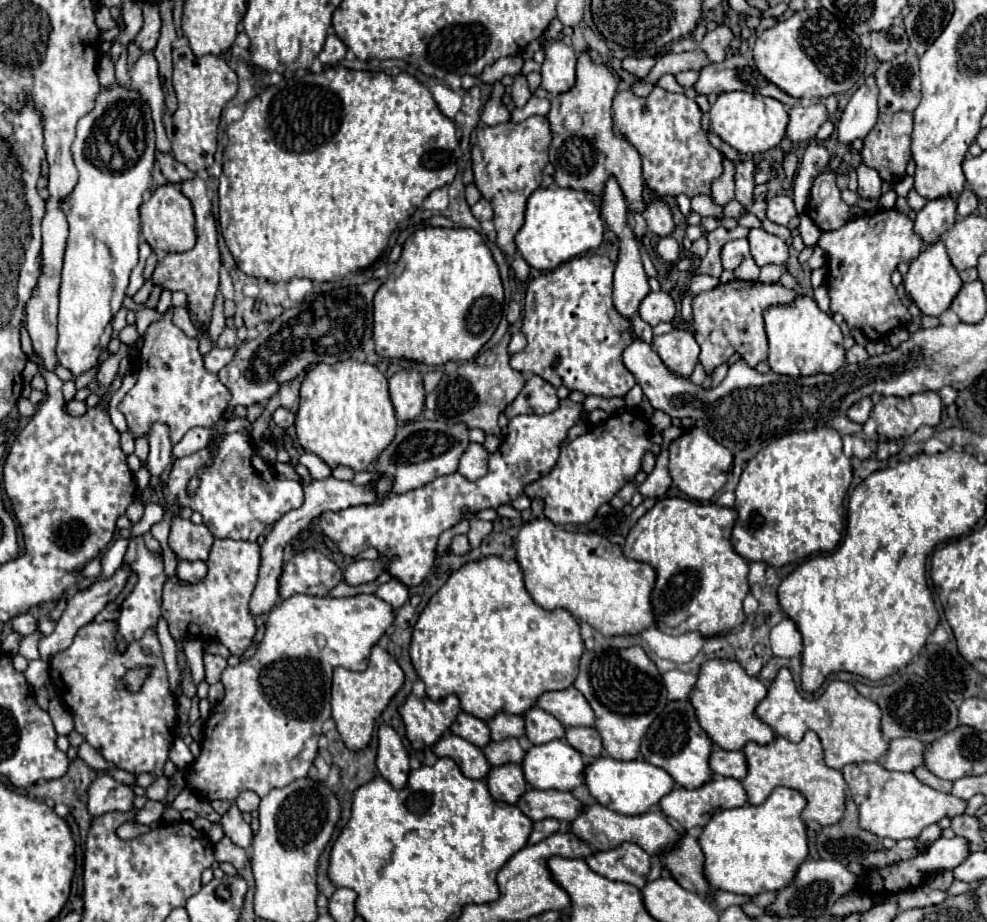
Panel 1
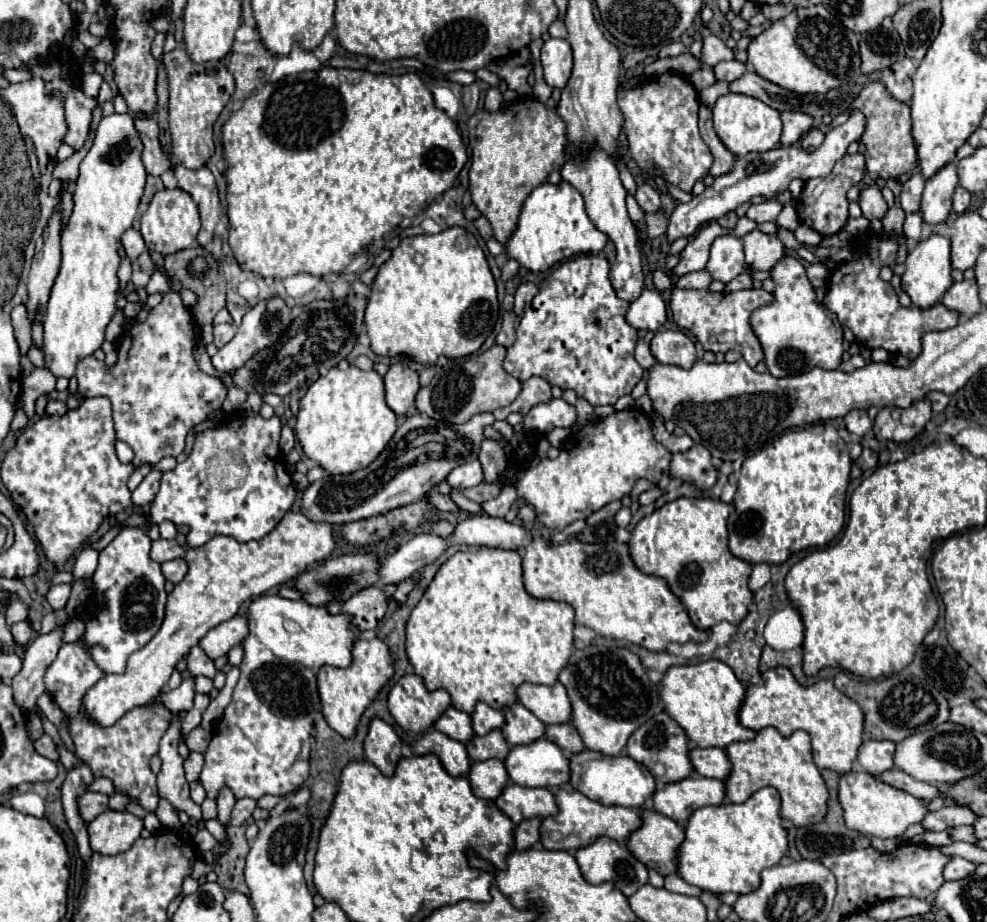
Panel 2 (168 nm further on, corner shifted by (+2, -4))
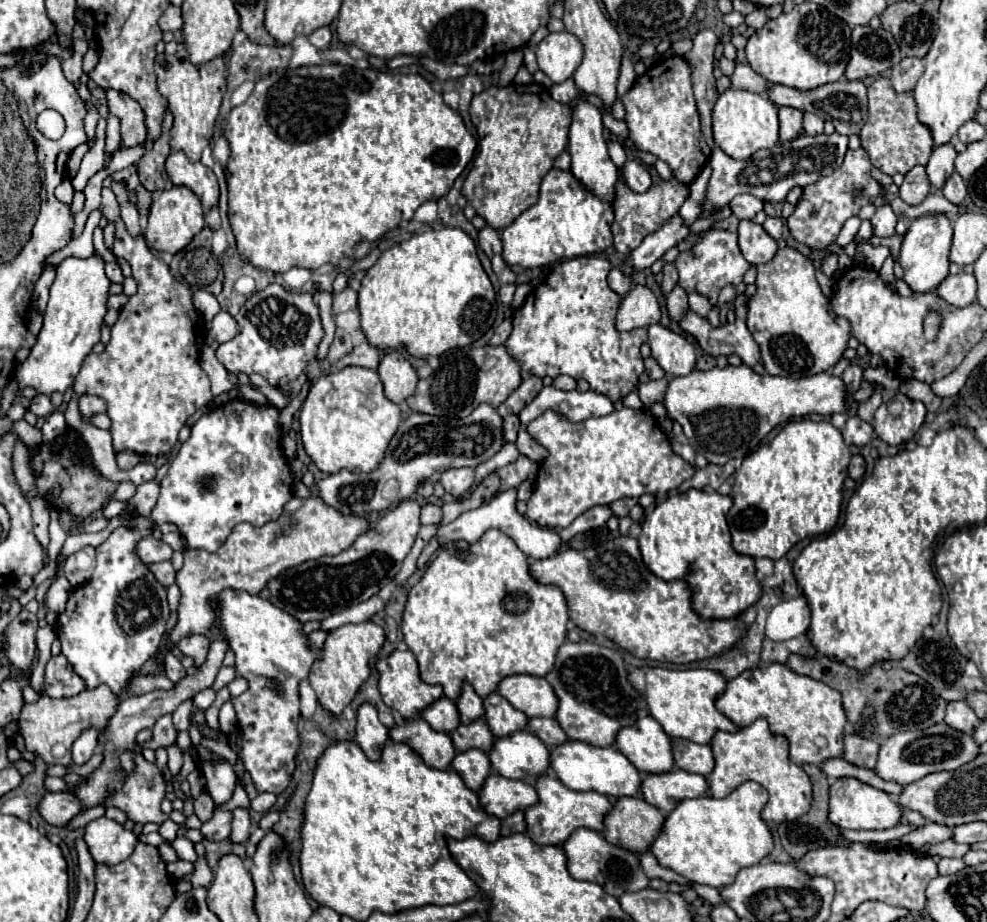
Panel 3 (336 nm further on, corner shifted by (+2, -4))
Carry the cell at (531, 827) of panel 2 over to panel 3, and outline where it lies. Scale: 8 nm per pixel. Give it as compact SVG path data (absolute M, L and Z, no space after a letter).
M515 812L515 814L509 814L503 822L501 822L501 836L511 836L511 834L519 834L519 832L525 832L527 830L527 822L523 818L523 812Z

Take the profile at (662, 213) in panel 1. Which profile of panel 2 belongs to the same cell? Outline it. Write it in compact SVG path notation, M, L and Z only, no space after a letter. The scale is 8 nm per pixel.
M641 184L641 186L637 186L635 200L637 200L637 204L641 206L643 212L655 212L655 210L661 208L659 192L657 192L653 186L649 186L649 184Z

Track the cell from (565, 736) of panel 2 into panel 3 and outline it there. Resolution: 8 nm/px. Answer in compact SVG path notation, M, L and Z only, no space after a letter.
M531 718L527 728L551 748L567 742L567 734L563 732L563 728L555 718Z

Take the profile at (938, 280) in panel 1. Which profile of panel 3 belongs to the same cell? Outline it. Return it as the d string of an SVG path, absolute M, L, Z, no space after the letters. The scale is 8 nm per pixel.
M929 214L913 220L909 230L905 232L901 254L899 254L899 264L905 270L903 280L909 284L909 288L917 294L927 294L935 292L939 282L947 278L949 274L949 246L953 238L953 228L951 222L945 214Z

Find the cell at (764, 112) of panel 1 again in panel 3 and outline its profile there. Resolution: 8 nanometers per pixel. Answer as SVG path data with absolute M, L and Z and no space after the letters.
M729 88L717 98L713 108L713 138L727 156L737 160L745 160L761 148L771 148L779 140L777 106L759 94Z

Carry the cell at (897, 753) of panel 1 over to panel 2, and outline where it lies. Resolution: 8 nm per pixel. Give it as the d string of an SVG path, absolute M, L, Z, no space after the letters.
M865 740L859 748L857 764L869 774L881 774L893 768L891 754L895 754L895 742Z

